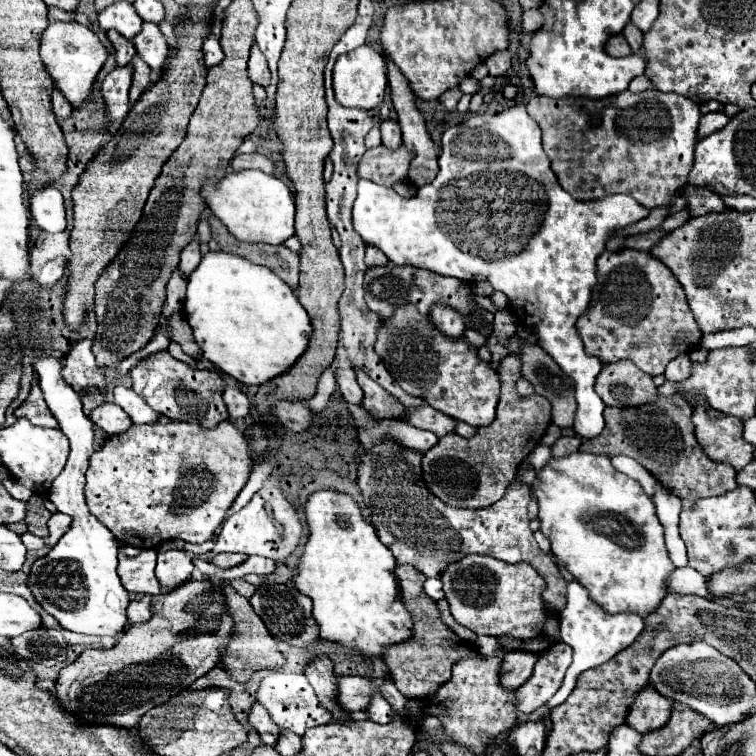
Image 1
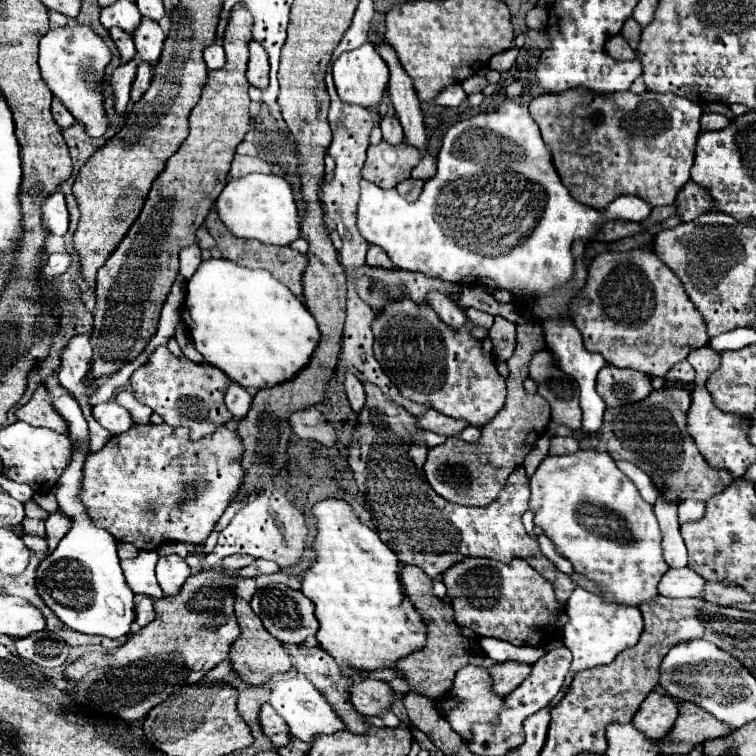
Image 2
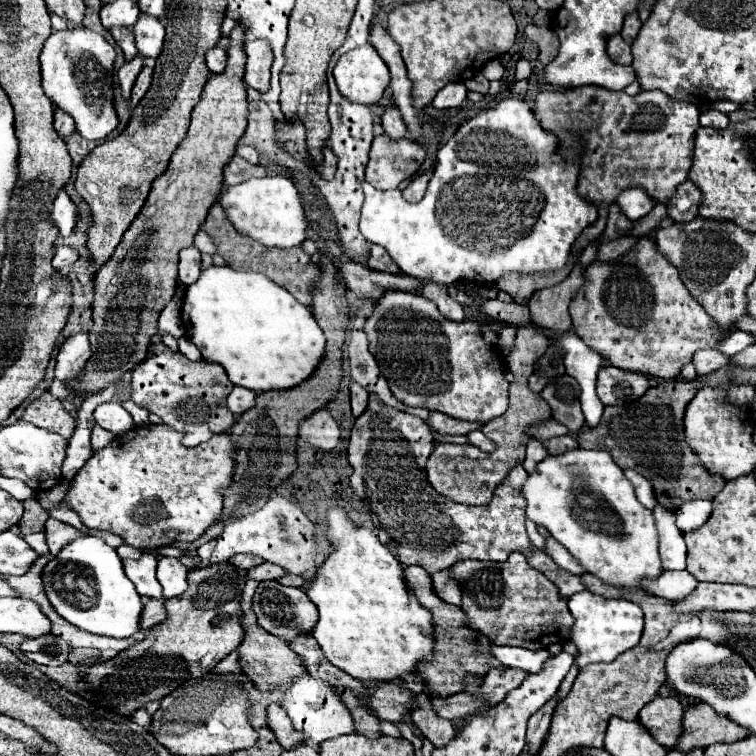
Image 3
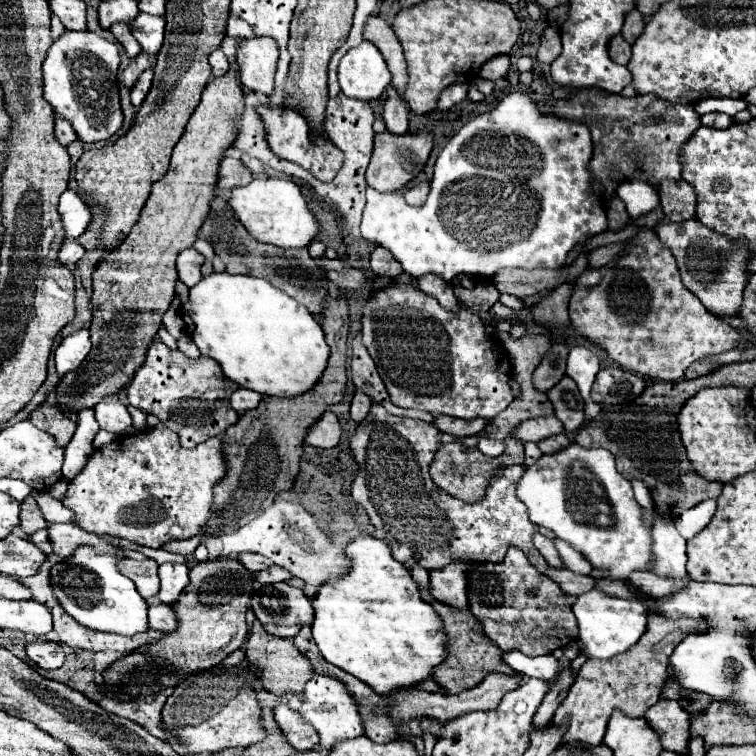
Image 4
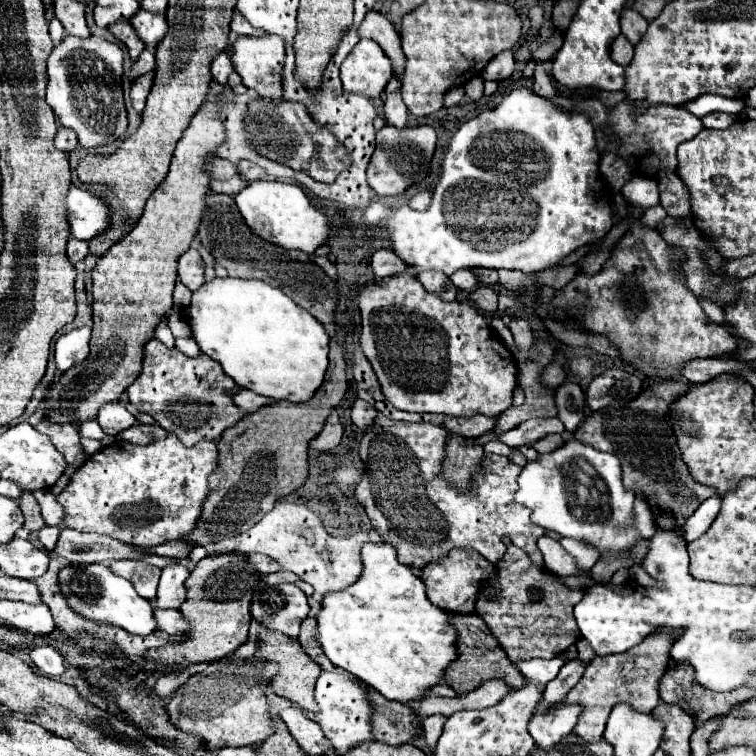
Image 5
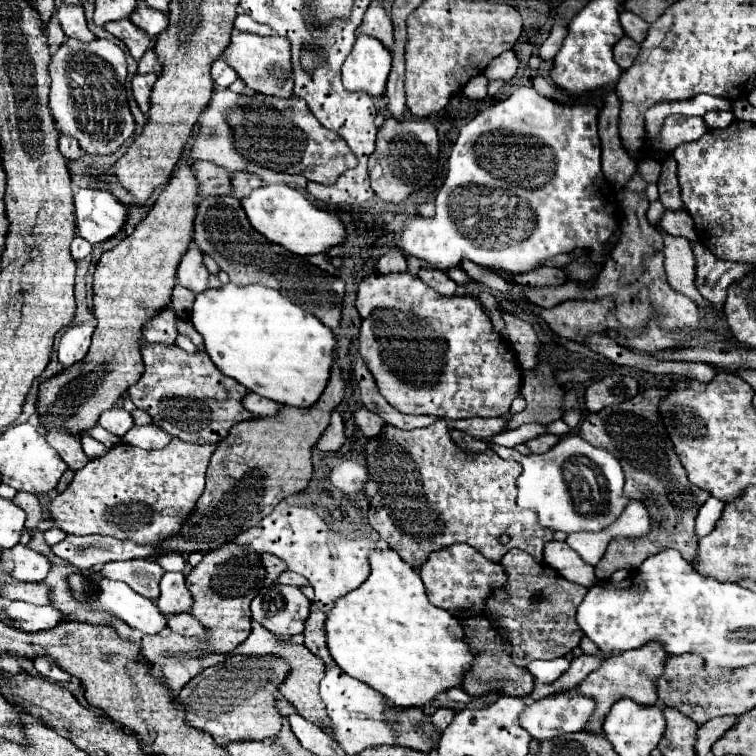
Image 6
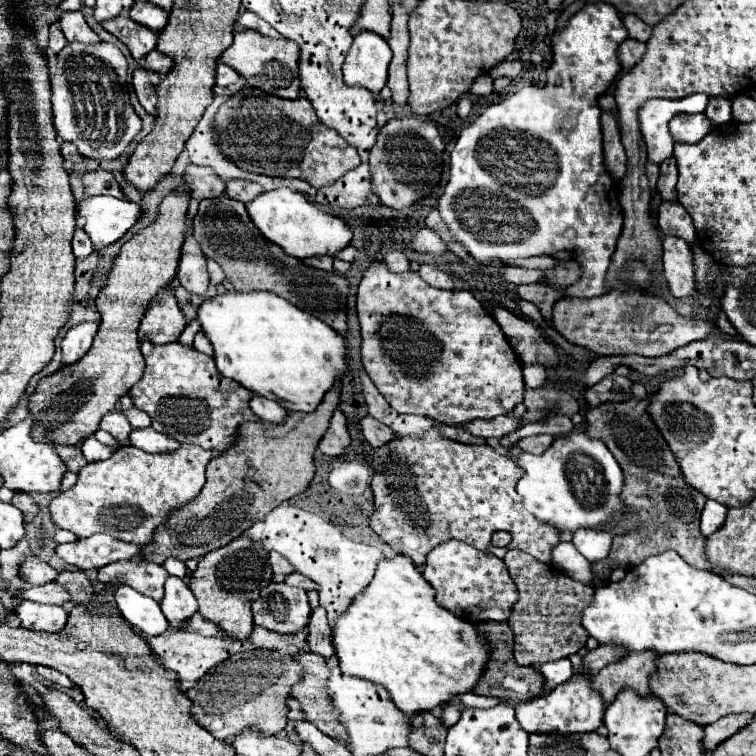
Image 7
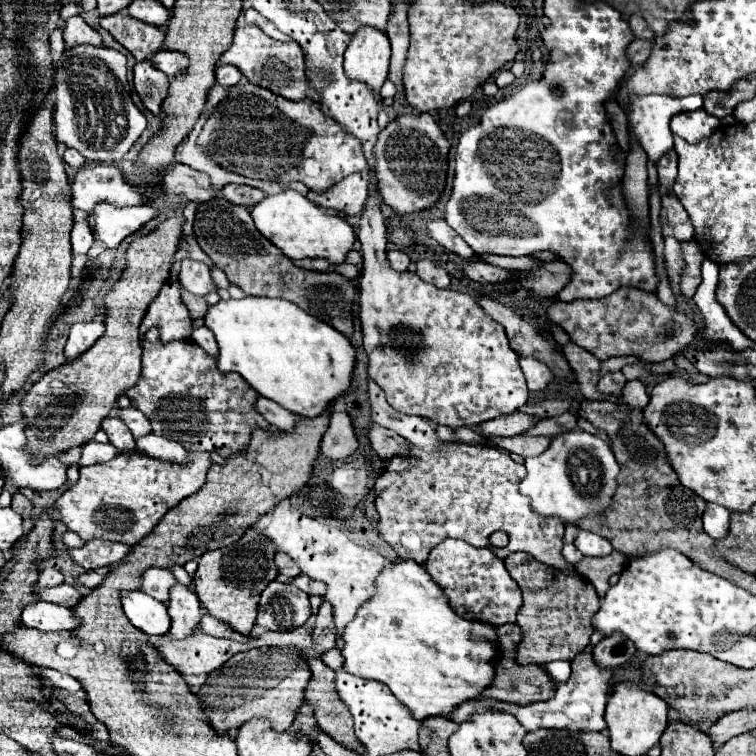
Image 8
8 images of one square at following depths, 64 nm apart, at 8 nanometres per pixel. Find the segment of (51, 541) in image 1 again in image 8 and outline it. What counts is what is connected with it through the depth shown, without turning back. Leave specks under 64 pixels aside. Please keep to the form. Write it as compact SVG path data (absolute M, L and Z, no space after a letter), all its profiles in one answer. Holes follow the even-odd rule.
M90 540L86 542L84 548L76 548L68 552L76 564L84 566L86 570L94 570L100 566L114 566L122 562L128 556L130 546L108 540Z

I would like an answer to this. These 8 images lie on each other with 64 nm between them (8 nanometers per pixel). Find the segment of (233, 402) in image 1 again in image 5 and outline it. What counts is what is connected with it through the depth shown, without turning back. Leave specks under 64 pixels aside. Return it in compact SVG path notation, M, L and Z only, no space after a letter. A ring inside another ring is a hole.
M240 390L240 392L234 396L234 402L236 402L236 406L238 406L244 414L252 414L254 410L260 410L262 406L272 404L272 400L262 398L262 396L254 394L252 390Z

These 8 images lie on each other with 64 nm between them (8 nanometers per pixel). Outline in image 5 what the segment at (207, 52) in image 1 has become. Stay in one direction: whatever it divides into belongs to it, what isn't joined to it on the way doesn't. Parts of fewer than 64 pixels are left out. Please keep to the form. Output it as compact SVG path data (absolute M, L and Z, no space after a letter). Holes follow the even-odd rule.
M226 52L218 54L218 56L214 58L214 62L212 62L212 78L214 78L220 86L226 86L232 72L234 72L234 68L232 68L232 62L230 62L228 54L226 54Z

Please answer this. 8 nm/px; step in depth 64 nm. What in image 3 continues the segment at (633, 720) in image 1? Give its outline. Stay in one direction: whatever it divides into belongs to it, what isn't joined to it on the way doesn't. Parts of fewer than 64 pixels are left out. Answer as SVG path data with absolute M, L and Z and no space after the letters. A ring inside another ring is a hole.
M656 696L640 710L640 724L656 738L658 744L672 750L678 748L682 736L684 708L674 696Z

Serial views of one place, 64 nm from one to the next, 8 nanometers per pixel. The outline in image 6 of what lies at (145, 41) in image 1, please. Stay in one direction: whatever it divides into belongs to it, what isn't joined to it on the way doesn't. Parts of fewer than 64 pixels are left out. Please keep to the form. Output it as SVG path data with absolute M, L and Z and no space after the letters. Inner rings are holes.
M140 2L140 4L136 6L136 10L130 14L130 20L132 20L138 28L142 28L150 38L156 38L156 36L158 36L160 32L164 32L166 26L168 26L168 16L166 16L164 12L158 12L158 10L146 6L144 2Z

